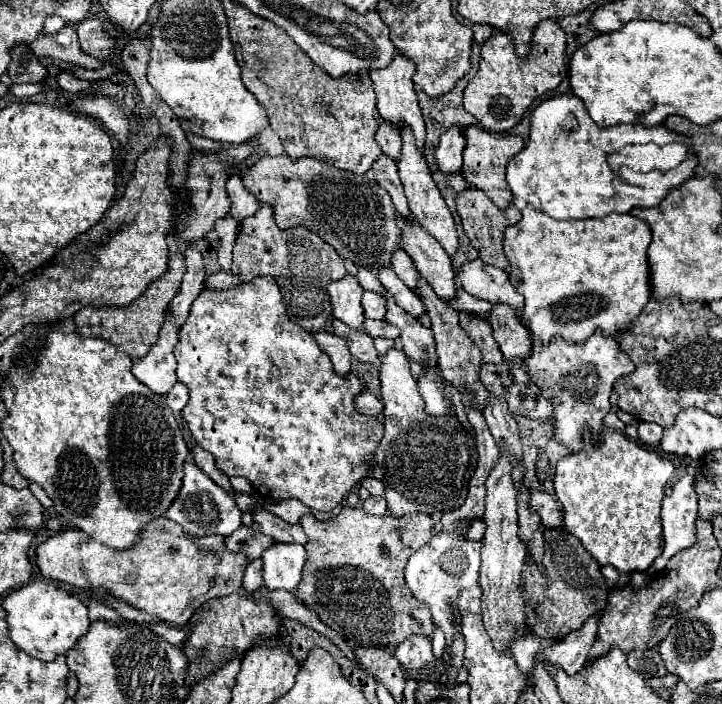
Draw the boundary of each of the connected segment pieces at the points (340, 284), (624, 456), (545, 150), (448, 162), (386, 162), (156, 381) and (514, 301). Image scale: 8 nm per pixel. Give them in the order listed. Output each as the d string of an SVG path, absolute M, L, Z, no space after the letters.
M344 276L338 282L330 282L328 294L332 298L332 310L334 318L342 320L344 324L352 326L354 330L362 330L364 324L364 310L360 304L362 286L354 276Z
M604 430L602 442L592 450L572 453L563 457L556 465L553 486L558 502L564 510L564 530L574 534L582 546L596 558L596 562L614 566L620 574L648 570L654 558L662 550L662 524L660 508L664 498L664 486L670 480L674 466L670 460L660 458L654 450L628 440L616 430Z
M560 94L544 100L532 112L532 132L524 150L508 162L506 180L518 202L530 202L556 220L568 218L604 218L612 212L630 212L632 208L658 206L670 190L680 188L694 176L698 158L694 152L666 174L652 170L648 174L616 174L606 156L636 142L662 142L662 126L646 128L636 124L616 124L608 128L596 126L574 94Z
M452 126L440 136L440 146L436 150L436 160L442 172L454 174L462 168L462 152L466 148L464 126Z
M380 156L378 162L374 162L372 166L372 174L374 174L374 180L386 188L386 192L392 196L392 202L398 210L398 214L408 220L408 222L414 222L416 218L412 216L410 208L408 208L408 202L406 202L406 196L402 192L402 184L400 184L400 178L398 178L398 168L396 164L392 164L390 158L386 156Z
M166 314L158 342L140 362L134 362L132 374L156 394L166 394L176 384L176 358L172 354L176 342L178 326Z
M480 258L464 264L456 272L456 284L462 284L462 288L476 298L492 304L508 304L514 312L522 312L520 308L524 306L524 296L520 296L508 274L500 268L484 264Z

